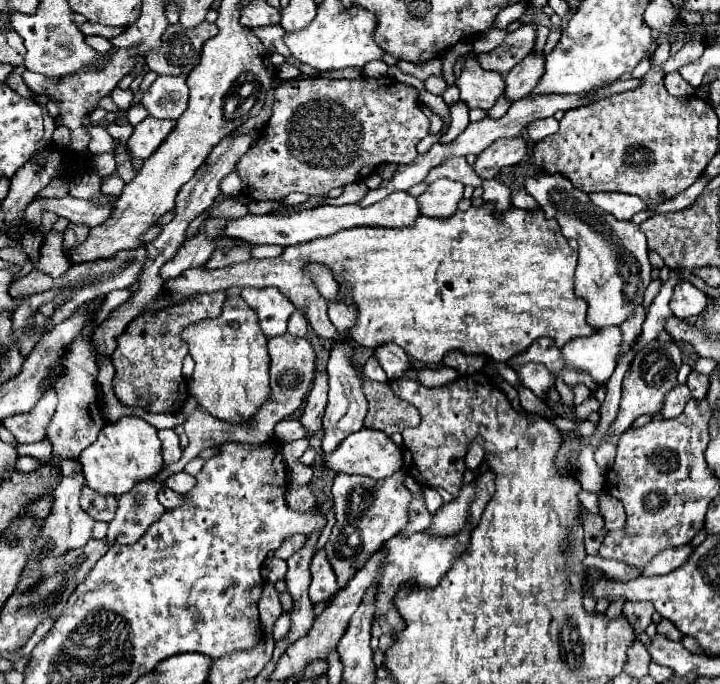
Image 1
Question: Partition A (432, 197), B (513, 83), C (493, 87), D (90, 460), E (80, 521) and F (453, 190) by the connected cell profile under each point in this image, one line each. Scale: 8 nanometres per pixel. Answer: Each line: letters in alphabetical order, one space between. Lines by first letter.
A F
B
C
D
E

